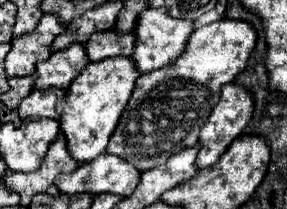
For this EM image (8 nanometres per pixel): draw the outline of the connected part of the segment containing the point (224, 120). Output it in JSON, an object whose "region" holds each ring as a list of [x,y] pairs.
{"region":[[[230,82],[230,84],[222,86],[220,102],[214,106],[214,110],[208,116],[204,128],[200,130],[200,144],[202,144],[202,148],[198,152],[198,168],[208,168],[208,166],[216,164],[216,160],[224,154],[224,150],[232,144],[232,140],[242,134],[242,130],[246,128],[246,124],[252,118],[252,112],[254,112],[254,98],[242,84]]]}

